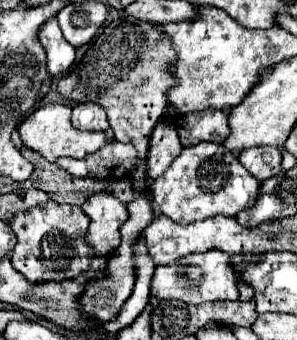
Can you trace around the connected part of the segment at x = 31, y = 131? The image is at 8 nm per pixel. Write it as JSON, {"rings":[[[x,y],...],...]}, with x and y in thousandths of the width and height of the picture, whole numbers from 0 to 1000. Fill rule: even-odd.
{"rings":[[[138,306],[118,329],[104,329],[64,371],[64,400],[91,435],[125,453],[145,453],[152,471],[192,476],[205,459],[286,465],[293,453],[327,447],[354,418],[354,388],[273,388],[239,371],[239,318],[219,306]]]}

